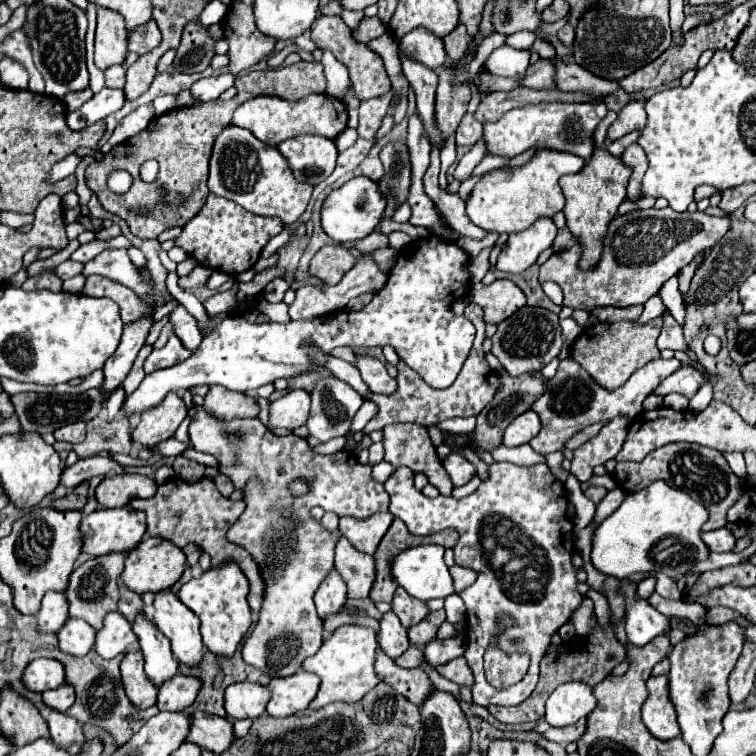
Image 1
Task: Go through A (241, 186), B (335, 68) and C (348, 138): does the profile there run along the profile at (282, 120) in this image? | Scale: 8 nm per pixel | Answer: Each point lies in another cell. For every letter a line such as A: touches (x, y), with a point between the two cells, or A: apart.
A: touches (254, 135)
B: touches (333, 96)
C: touches (340, 132)

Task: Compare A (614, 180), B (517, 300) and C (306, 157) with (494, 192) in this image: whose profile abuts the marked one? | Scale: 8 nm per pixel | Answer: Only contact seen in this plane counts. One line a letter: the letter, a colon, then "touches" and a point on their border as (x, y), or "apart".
A: touches (560, 186)
B: apart
C: apart

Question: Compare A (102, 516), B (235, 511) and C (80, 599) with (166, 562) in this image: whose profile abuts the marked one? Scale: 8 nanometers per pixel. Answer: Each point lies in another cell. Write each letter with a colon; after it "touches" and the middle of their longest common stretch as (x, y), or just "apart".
A: touches (136, 546)
B: touches (166, 538)
C: touches (123, 568)

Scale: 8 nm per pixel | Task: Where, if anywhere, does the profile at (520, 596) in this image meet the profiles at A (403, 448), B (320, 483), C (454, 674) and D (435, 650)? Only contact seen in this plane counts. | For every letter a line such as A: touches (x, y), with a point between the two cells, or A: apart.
A: touches (406, 467)
B: touches (387, 496)
C: touches (470, 669)
D: touches (463, 645)

